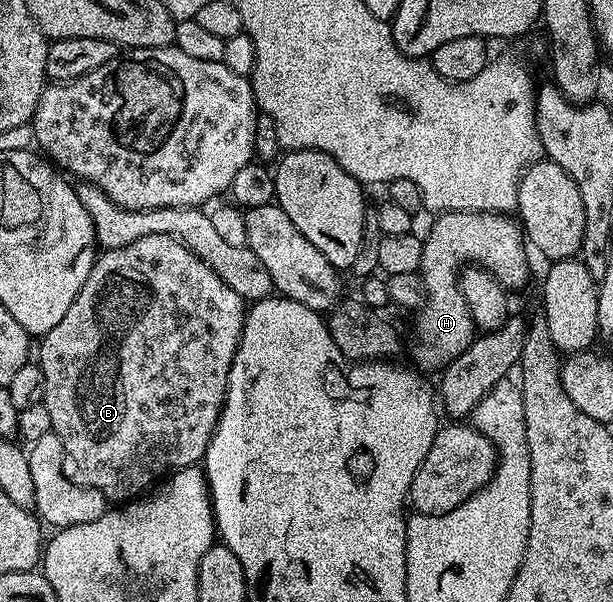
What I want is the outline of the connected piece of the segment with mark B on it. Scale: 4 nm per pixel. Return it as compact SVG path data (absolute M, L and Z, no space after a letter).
M154 233L128 245L100 252L96 256L91 274L73 299L72 306L65 312L65 317L41 337L43 346L40 349L38 346L37 349L37 364L45 375L45 391L41 403L49 411L51 432L61 439L64 454L69 458L70 464L72 461L83 472L82 480L101 489L108 502L126 503L138 498L141 491L154 486L168 471L198 466L207 453L207 444L211 442L211 434L215 432L215 424L219 421L219 412L223 410L227 379L233 355L239 346L239 336L243 333L244 320L243 297L237 295L233 287L225 284L194 251L176 237Z

